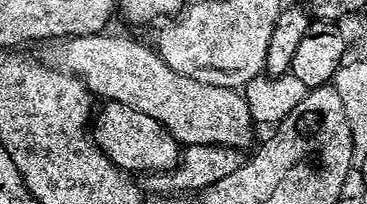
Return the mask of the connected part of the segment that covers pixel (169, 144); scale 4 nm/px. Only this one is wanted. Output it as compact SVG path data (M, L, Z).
M108 101L103 106L94 115L94 138L96 145L115 166L127 173L149 173L170 170L179 162L181 144L162 124L154 121L154 117L138 113L138 109L130 109L130 105L121 103Z

